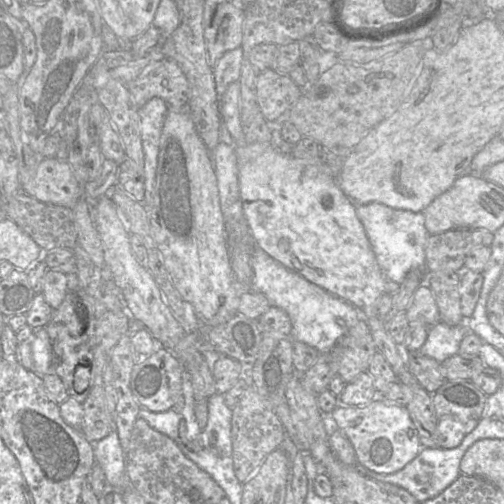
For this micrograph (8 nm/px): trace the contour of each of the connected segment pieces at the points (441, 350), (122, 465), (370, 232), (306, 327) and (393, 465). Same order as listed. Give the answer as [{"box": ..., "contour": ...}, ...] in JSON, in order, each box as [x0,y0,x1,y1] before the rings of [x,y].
[{"box":[419,321,468,363],"contour":[[[465,321],[457,326],[438,322],[430,326],[427,339],[419,352],[442,363],[451,356],[458,354],[460,343],[468,332]]]},{"box":[93,431,131,490],"contour":[[[112,431],[108,436],[93,444],[96,462],[105,472],[108,484],[123,490],[129,488],[131,482],[126,471],[126,457],[117,431]]]},{"box":[356,202,430,284],"contour":[[[373,202],[356,204],[356,214],[365,228],[376,260],[389,280],[400,284],[407,273],[413,269],[427,271],[425,253],[430,233],[425,227],[423,212],[395,209]]]},{"box":[248,243,362,352],"contour":[[[257,243],[251,258],[253,276],[248,289],[264,294],[271,307],[283,309],[292,323],[291,338],[303,342],[318,351],[328,352],[345,336],[362,315],[352,304],[306,280],[272,258]]]},{"box":[331,396,421,474],"contour":[[[337,396],[337,406],[331,412],[337,427],[351,442],[357,463],[373,472],[390,474],[402,469],[413,460],[421,450],[417,429],[411,420],[406,406],[395,405],[384,399],[373,399],[364,406],[354,406],[339,401]]]}]

